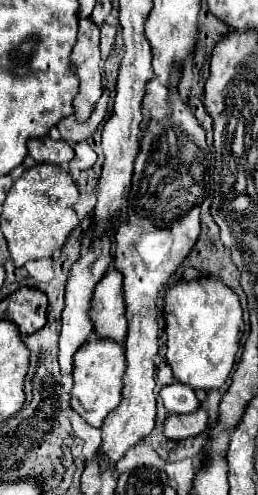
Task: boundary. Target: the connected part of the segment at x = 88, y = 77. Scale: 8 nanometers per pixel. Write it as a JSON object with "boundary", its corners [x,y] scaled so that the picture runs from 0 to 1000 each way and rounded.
{"boundary":[[[310,40],[302,85],[279,101],[279,133],[310,158],[310,186],[287,198],[287,230],[302,246],[333,246],[403,190],[395,141],[388,141],[388,57],[349,40]]]}

